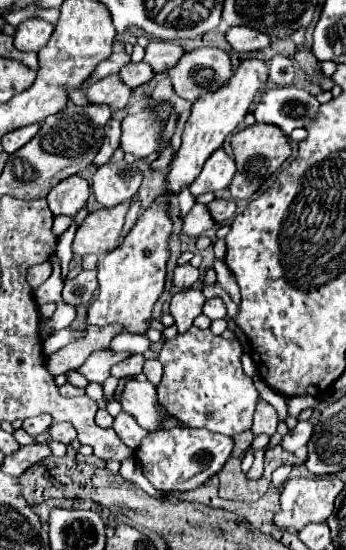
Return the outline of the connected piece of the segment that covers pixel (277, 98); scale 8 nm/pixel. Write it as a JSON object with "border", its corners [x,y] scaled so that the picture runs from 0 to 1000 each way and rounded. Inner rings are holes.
{"border":[[[772,158],[731,202],[743,224],[783,224],[835,245],[858,231],[905,220],[922,184],[864,158]]]}

